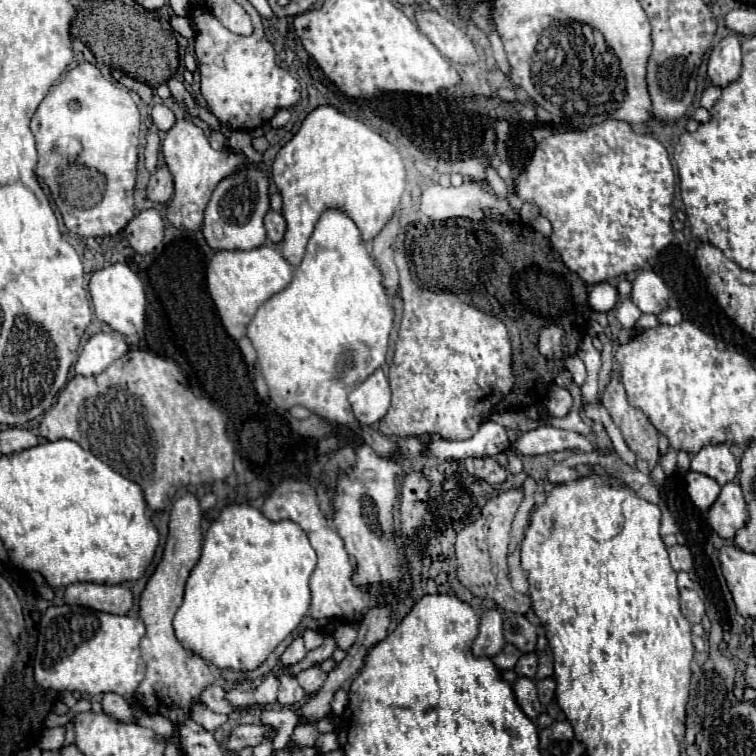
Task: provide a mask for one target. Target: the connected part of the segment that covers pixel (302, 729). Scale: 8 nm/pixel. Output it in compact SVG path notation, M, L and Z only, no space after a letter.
M302 721L296 725L292 739L298 741L298 745L302 745L302 747L314 747L314 741L318 739L318 735L320 733L318 733L314 721Z

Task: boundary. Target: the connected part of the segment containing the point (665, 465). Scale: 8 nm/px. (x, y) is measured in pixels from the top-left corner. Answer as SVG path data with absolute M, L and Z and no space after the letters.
M669 447L668 453L660 458L660 465L666 475L674 472L677 462L677 451Z

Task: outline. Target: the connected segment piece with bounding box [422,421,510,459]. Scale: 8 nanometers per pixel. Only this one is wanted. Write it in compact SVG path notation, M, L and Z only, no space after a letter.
M486 421L480 425L478 433L466 441L446 441L434 439L422 455L434 455L440 459L464 459L464 457L494 457L510 447L510 439L502 425Z

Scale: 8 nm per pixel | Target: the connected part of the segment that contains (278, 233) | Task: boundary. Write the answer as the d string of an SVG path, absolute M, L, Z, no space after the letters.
M268 211L266 217L264 217L264 225L266 225L266 233L268 233L268 239L272 243L282 243L284 239L284 233L286 233L286 221L280 213L276 211Z

